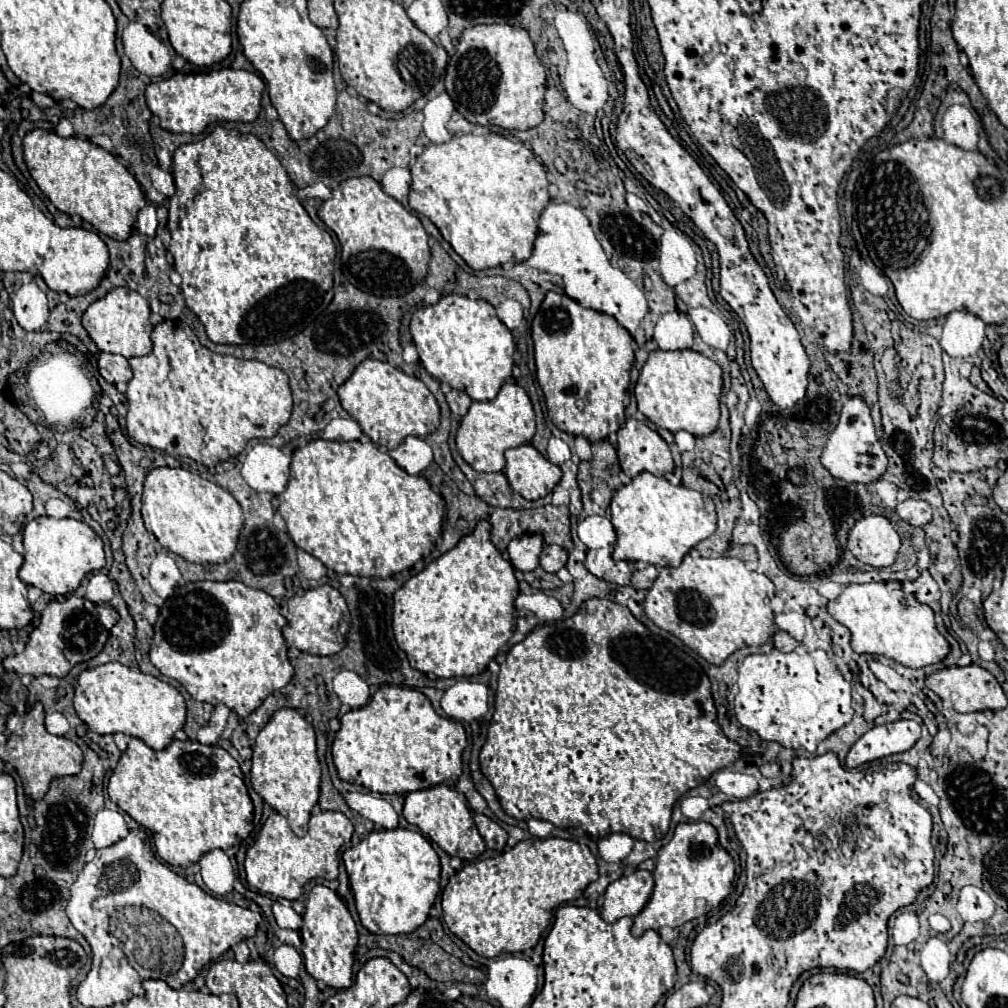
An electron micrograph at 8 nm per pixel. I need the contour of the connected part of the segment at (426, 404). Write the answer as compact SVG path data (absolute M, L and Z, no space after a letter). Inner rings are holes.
M362 361L338 387L338 397L342 407L360 423L362 431L374 441L374 445L388 451L398 447L398 443L408 435L424 437L432 433L440 423L440 409L428 387L418 377L410 377L384 361Z

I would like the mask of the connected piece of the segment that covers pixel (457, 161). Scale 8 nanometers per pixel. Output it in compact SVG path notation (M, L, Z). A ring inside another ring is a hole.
M496 133L454 135L446 143L426 145L410 171L412 185L408 205L438 227L442 237L452 245L452 249L466 261L470 269L480 271L504 263L522 263L532 255L532 245L538 233L538 219L550 201L550 195L546 171L524 143L506 139Z

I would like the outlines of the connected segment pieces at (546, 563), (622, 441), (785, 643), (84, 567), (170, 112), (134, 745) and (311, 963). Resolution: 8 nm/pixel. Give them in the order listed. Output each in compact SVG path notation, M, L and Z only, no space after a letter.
M546 545L540 555L540 567L548 573L556 573L558 569L562 569L566 565L566 559L568 559L568 553L564 551L564 547Z
M626 419L618 429L616 455L628 477L636 477L642 471L664 477L674 471L674 461L666 441L652 427L636 419Z
M776 631L774 647L780 651L794 651L794 647L798 647L798 641L792 635L788 635L786 631Z
M36 517L24 527L24 565L20 567L20 579L26 585L34 585L50 595L72 593L86 573L104 567L102 539L78 519L52 519Z
M218 69L208 73L184 75L150 83L146 87L146 103L160 119L160 127L172 133L202 133L212 121L254 121L260 113L260 97L264 83L256 73Z
M134 737L108 779L108 795L136 823L152 831L156 853L166 863L176 867L190 867L198 863L200 855L216 847L226 851L232 845L244 841L252 833L254 807L242 777L244 775L236 759L232 759L230 753L218 745L202 745L198 741L186 739L186 741L172 741L162 751L154 751L144 741Z
M324 885L312 887L306 901L304 925L300 927L300 937L302 937L304 965L314 979L324 981L328 987L334 989L346 989L352 985L352 963L354 963L354 949L358 945L358 933L350 911L332 889Z

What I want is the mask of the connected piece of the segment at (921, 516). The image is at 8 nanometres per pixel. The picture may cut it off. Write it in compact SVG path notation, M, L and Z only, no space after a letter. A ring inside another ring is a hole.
M906 499L906 501L900 501L896 505L896 513L900 519L908 521L910 525L916 525L916 527L922 527L926 525L930 519L932 519L932 509L926 501L918 501L918 499Z

